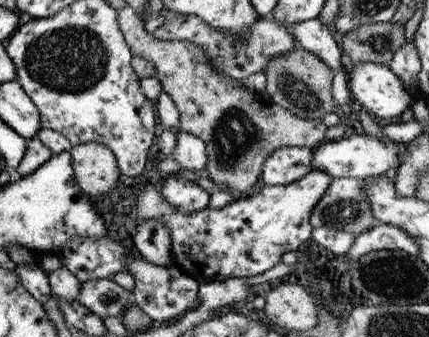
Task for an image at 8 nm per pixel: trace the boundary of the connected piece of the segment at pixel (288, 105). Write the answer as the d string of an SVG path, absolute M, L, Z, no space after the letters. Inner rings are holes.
M296 48L290 53L273 57L267 66L263 67L263 74L265 95L269 96L273 103L297 117L321 120L323 115L333 113L336 109L331 96L334 72L307 50Z

